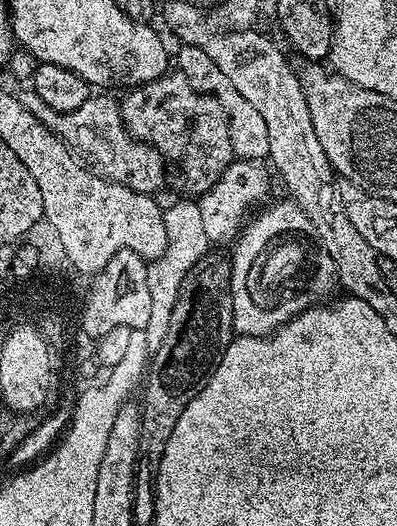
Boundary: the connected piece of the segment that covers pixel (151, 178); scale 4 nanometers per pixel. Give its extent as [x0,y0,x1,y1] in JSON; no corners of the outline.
[54,96,165,195]

